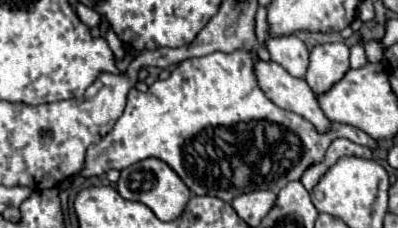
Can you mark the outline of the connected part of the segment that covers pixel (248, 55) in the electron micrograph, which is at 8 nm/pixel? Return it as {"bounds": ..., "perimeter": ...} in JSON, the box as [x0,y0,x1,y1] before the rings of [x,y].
{"bounds":[76,49,378,201],"perimeter":[[[236,49],[234,53],[210,53],[206,57],[186,59],[176,65],[166,81],[158,79],[150,85],[146,93],[130,89],[128,103],[122,117],[116,121],[114,129],[94,143],[86,151],[86,161],[76,177],[98,177],[110,169],[126,169],[148,157],[156,157],[170,165],[174,173],[186,183],[186,187],[196,195],[212,195],[222,201],[232,201],[234,197],[258,189],[282,189],[286,183],[302,177],[306,167],[322,161],[328,145],[336,137],[346,137],[368,149],[376,149],[378,143],[358,127],[334,123],[330,133],[316,133],[316,129],[296,113],[276,107],[258,89],[258,79],[254,75],[254,63],[258,55],[248,49]]]}

